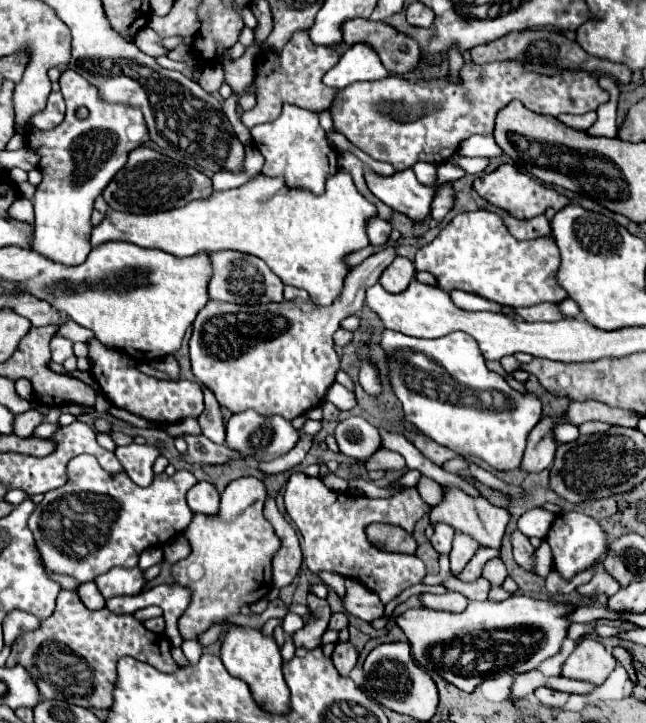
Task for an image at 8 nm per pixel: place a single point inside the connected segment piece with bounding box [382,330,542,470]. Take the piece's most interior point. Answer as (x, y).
(453, 409)

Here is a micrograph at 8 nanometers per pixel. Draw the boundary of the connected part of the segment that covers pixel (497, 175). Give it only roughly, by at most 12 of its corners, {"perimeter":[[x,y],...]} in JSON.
{"perimeter":[[505,163],[474,180],[474,190],[518,220],[570,198]]}

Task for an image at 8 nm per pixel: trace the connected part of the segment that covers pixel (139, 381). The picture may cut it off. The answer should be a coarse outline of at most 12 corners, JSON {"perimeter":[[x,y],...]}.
{"perimeter":[[90,340],[92,376],[118,408],[156,424],[200,416],[198,382],[158,380]]}

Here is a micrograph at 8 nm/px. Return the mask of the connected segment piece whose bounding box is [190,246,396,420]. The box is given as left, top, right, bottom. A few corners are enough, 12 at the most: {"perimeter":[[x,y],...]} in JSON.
{"perimeter":[[394,256],[354,266],[328,308],[210,300],[194,376],[232,412],[294,420],[340,368],[332,334]]}

